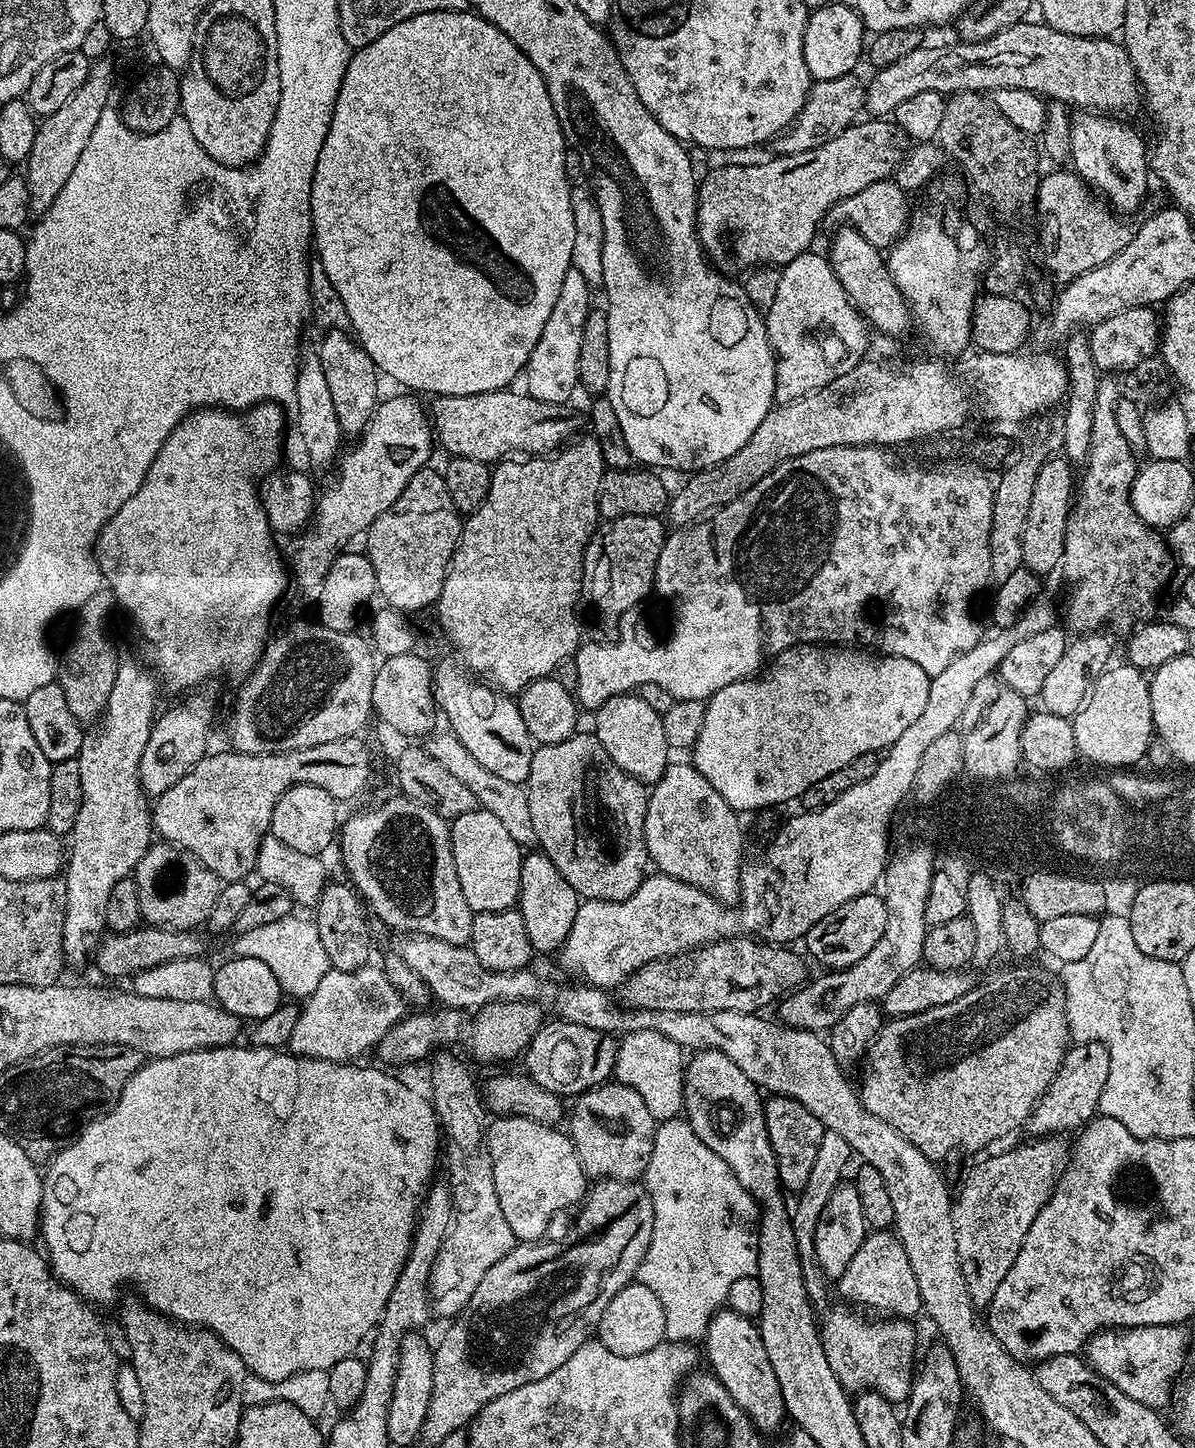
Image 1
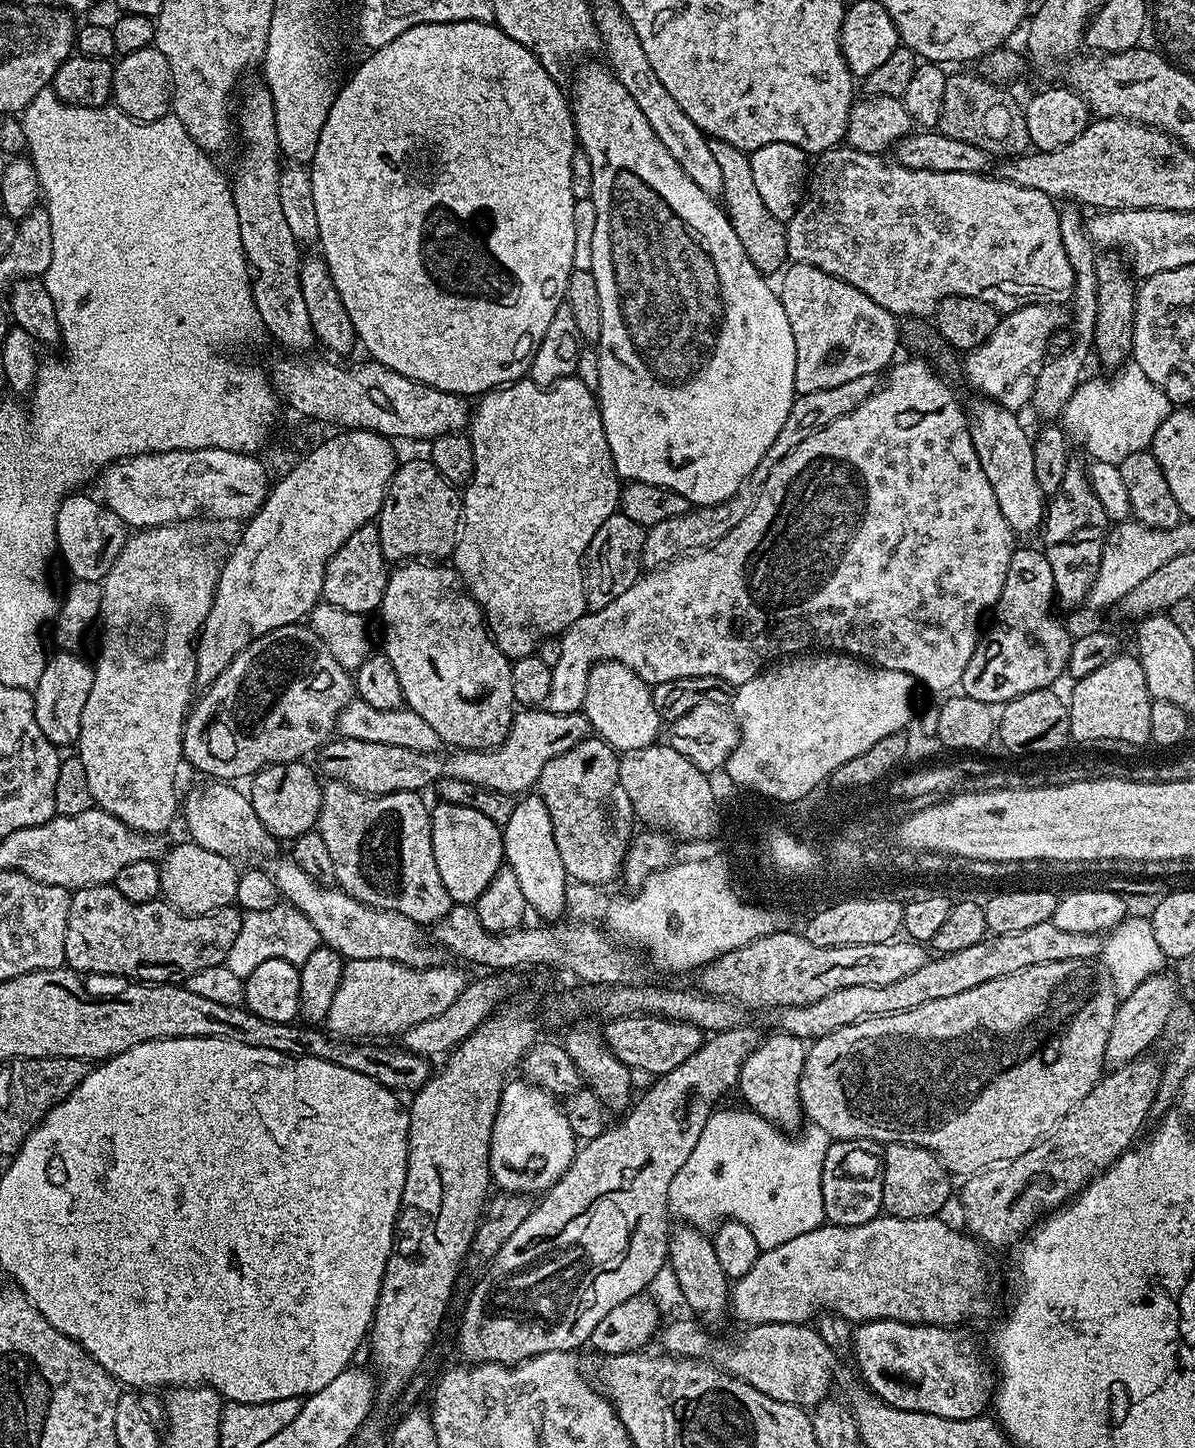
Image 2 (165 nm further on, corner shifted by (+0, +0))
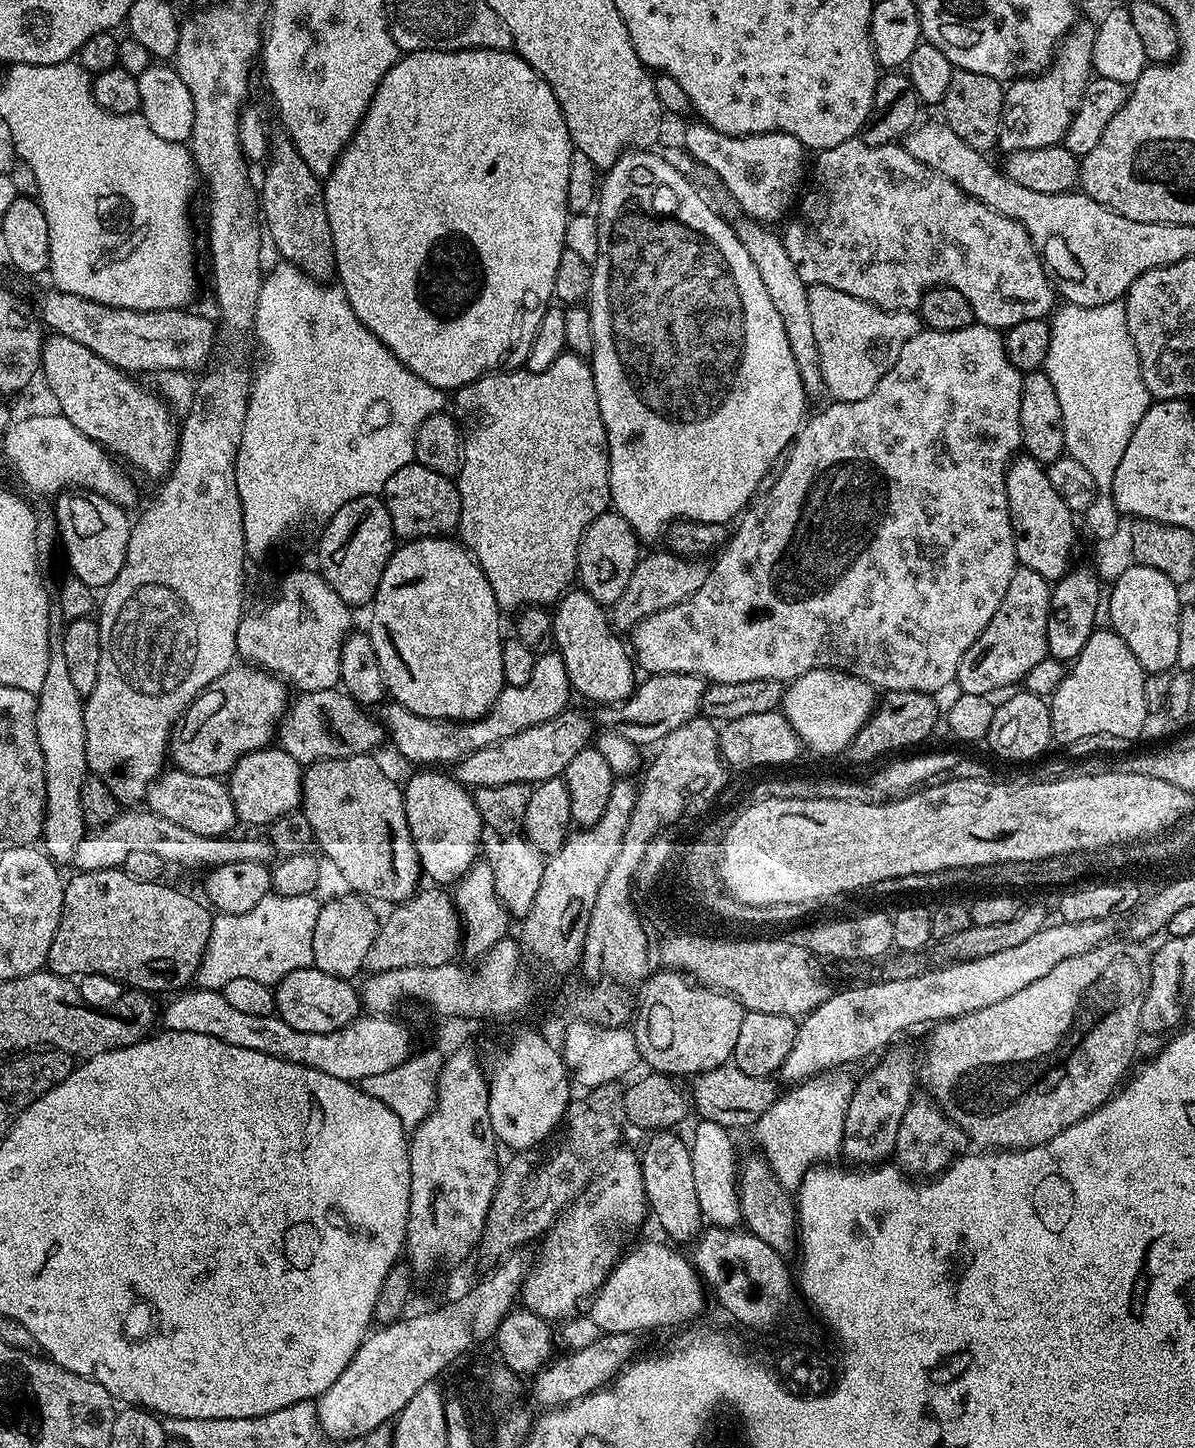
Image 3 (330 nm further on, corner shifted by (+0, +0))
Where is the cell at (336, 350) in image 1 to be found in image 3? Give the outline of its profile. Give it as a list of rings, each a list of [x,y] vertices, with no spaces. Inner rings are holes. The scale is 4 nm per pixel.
[[[273,135],[270,140],[270,155],[266,160],[264,185],[258,188],[258,208],[266,236],[276,243],[283,259],[300,272],[317,282],[335,277],[336,255],[334,238],[330,234],[330,218],[326,218],[326,198],[321,177],[315,176],[302,162],[298,150],[287,135]]]

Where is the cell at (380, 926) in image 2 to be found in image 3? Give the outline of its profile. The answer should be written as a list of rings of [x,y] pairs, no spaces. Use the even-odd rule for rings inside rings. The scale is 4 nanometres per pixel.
[[[124,810],[115,816],[109,824],[101,828],[85,831],[78,842],[74,864],[81,872],[90,870],[106,870],[124,865],[126,857],[137,850],[153,852],[164,860],[165,865],[177,864],[180,868],[204,868],[211,870],[218,866],[226,866],[230,862],[258,862],[268,864],[274,853],[267,839],[256,836],[203,836],[194,834],[194,830],[186,830],[186,826],[178,826],[166,818],[147,810]]]

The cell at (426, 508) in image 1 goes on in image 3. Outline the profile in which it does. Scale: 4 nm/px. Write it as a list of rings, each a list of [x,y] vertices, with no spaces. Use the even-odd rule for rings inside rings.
[[[415,462],[402,466],[386,482],[382,493],[388,506],[392,528],[401,541],[425,540],[431,536],[448,538],[460,526],[460,489],[455,479],[438,474]]]

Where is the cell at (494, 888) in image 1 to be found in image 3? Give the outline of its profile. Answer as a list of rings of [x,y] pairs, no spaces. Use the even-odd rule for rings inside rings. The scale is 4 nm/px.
[[[416,770],[403,785],[406,822],[420,858],[420,868],[433,885],[452,886],[477,863],[480,835],[486,829],[474,806],[472,792],[444,770]],[[448,884],[448,885],[444,885]]]

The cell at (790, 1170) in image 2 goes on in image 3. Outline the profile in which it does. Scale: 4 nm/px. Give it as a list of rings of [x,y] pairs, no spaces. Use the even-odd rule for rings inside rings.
[[[844,1070],[825,1073],[789,1087],[785,1096],[784,1093],[777,1095],[774,1106],[770,1106],[770,1110],[766,1110],[766,1114],[762,1114],[762,1118],[754,1126],[756,1140],[760,1143],[759,1151],[772,1168],[778,1182],[787,1190],[799,1189],[809,1170],[827,1161],[824,1160],[827,1156],[840,1152],[840,1144],[844,1140],[844,1119],[854,1087],[853,1077],[848,1077],[846,1073]]]

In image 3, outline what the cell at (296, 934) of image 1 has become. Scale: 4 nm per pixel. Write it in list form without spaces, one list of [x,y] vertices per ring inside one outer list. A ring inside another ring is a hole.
[[[270,894],[246,914],[217,915],[195,983],[201,988],[223,990],[226,982],[234,982],[234,978],[254,978],[254,982],[275,986],[286,974],[313,967],[314,922],[318,922],[321,905],[316,899],[315,895]]]

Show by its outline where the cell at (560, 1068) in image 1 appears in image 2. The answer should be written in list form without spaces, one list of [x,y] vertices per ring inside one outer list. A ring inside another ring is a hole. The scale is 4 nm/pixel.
[[[627,1016],[607,1021],[603,1027],[602,1035],[608,1041],[608,1049],[627,1068],[649,1073],[653,1077],[665,1076],[674,1070],[674,1066],[682,1066],[682,1062],[699,1050],[706,1039],[700,1029],[661,1016]]]

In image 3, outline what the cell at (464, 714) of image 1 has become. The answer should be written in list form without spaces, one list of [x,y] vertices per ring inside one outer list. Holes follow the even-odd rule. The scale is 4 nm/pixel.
[[[439,536],[401,543],[386,562],[386,570],[382,570],[382,582],[378,582],[378,590],[375,598],[372,599],[370,611],[372,611],[372,628],[367,629],[368,637],[372,640],[374,654],[378,654],[378,666],[382,666],[387,695],[395,703],[406,706],[406,710],[410,710],[422,718],[457,722],[479,720],[480,717],[487,714],[490,706],[494,706],[494,698],[498,698],[500,691],[506,687],[502,674],[502,646],[505,637],[500,636],[502,609],[498,606],[494,590],[490,590],[490,582],[486,578],[486,574],[477,566],[476,559],[472,557],[472,553],[464,547],[463,543],[452,538],[441,538]]]

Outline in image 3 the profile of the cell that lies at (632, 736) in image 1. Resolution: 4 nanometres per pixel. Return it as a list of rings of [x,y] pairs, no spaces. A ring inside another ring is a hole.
[[[569,590],[554,605],[552,625],[556,639],[554,648],[564,660],[575,695],[607,706],[623,702],[632,695],[638,684],[637,669],[629,645],[620,641],[623,639],[614,631],[605,605],[598,603],[586,591]]]

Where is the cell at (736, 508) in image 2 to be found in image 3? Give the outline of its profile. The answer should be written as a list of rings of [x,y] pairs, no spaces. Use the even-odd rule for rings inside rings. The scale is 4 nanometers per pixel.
[[[671,550],[652,552],[637,560],[634,574],[630,574],[630,582],[626,590],[622,590],[622,598],[618,598],[610,608],[612,627],[617,633],[628,634],[646,618],[666,610],[670,606],[678,606],[690,594],[697,592],[706,582],[709,565],[697,562],[687,556],[678,556]]]

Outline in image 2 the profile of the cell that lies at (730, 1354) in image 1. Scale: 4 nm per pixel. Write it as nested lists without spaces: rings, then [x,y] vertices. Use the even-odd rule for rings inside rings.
[[[673,1227],[668,1238],[667,1267],[670,1272],[672,1268],[673,1274],[676,1275],[681,1298],[688,1303],[690,1311],[697,1312],[692,1314],[699,1317],[705,1325],[716,1324],[730,1312],[730,1279],[723,1273],[711,1239],[701,1229],[679,1227]]]

